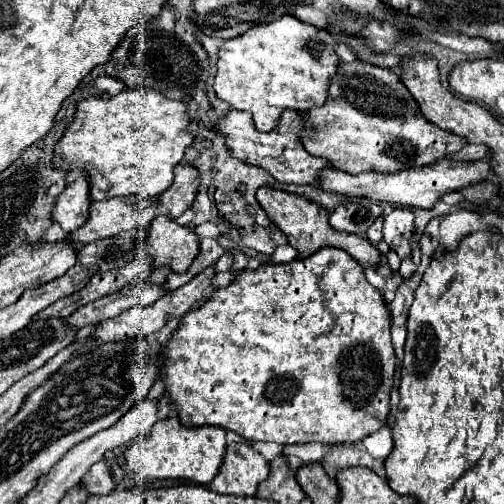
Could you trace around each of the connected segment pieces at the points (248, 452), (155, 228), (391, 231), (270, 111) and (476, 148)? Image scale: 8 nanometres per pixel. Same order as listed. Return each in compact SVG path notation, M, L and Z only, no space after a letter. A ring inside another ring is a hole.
M232 442L226 448L218 476L208 486L218 494L256 496L258 484L270 474L268 462L246 442Z
M156 214L150 228L138 228L138 256L152 262L152 268L166 266L172 272L186 272L198 254L198 234L180 226L166 214Z
M394 208L384 216L384 242L402 260L412 254L412 234L414 234L414 214L410 208Z
M284 14L284 18L260 26L252 26L252 30L246 30L244 34L224 40L220 50L218 50L218 60L216 60L216 78L214 78L214 92L220 100L230 104L234 110L250 112L254 118L254 126L262 132L268 132L276 126L280 114L290 108L290 110L308 110L314 106L322 106L328 98L328 80L330 76L336 74L338 66L338 56L334 52L338 44L336 36L322 38L322 30L316 26L304 24L296 20L294 16Z
M466 144L464 150L452 154L452 158L454 160L472 160L472 162L476 162L476 160L484 158L486 154L488 154L486 146L482 146L482 144Z

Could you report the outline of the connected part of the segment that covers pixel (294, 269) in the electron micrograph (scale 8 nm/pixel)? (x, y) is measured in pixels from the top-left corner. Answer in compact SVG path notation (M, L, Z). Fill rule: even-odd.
M322 248L318 250L316 254L308 256L308 258L296 258L288 264L274 264L274 262L266 262L266 264L260 264L256 270L242 270L236 274L236 278L230 282L230 286L226 288L218 288L212 292L212 296L204 302L204 306L198 306L196 310L190 310L188 314L184 314L180 326L176 328L176 332L170 334L168 342L166 342L166 362L164 362L164 372L160 374L160 378L164 380L166 384L166 392L170 396L170 402L172 406L176 406L178 410L178 418L184 426L218 426L218 428L224 428L224 430L232 430L236 432L238 436L246 438L246 440L266 440L266 442L276 442L276 444L300 444L300 442L322 442L322 444L344 444L344 442L358 442L362 440L364 436L380 430L384 424L386 424L386 414L390 412L390 386L392 386L392 376L394 376L394 366L396 366L396 358L394 358L394 348L392 348L392 342L390 342L390 314L384 306L384 298L382 294L368 284L366 276L364 276L364 268L352 258L348 256L344 250L340 248Z

